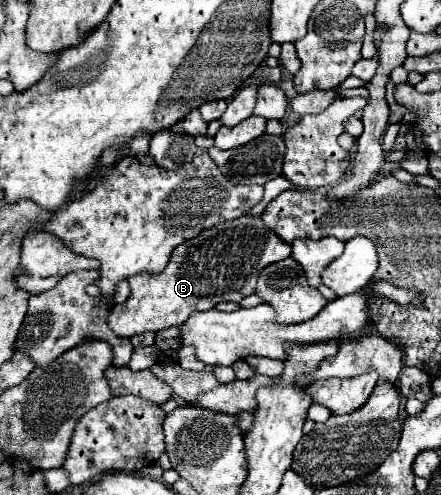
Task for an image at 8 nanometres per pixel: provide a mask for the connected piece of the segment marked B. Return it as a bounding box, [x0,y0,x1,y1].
[108,217,292,337]

